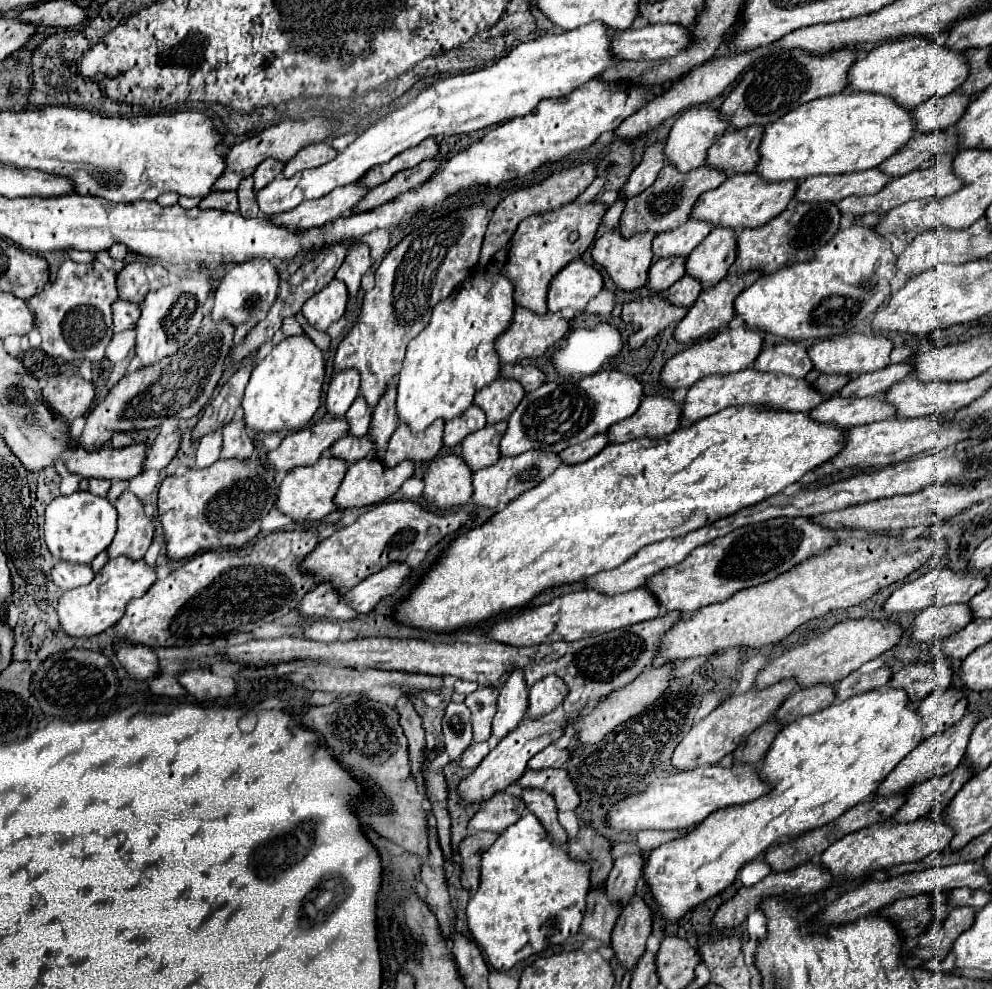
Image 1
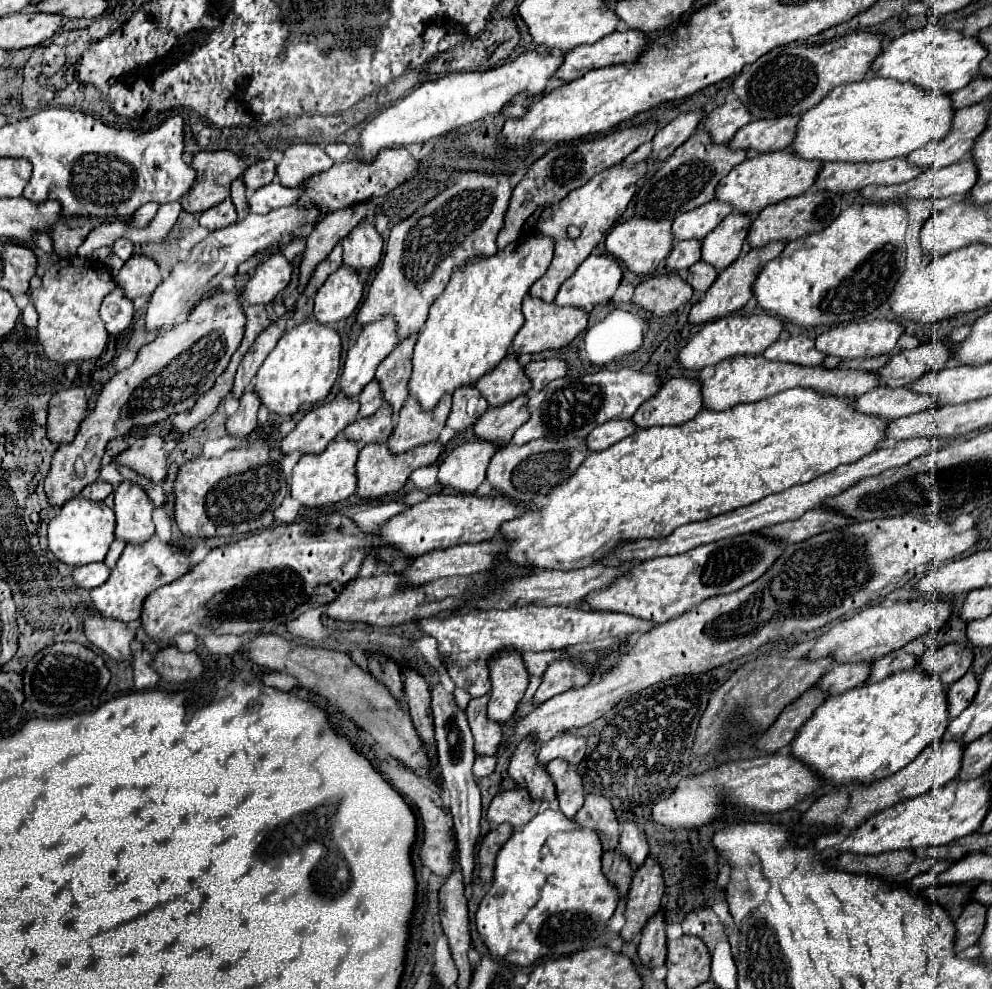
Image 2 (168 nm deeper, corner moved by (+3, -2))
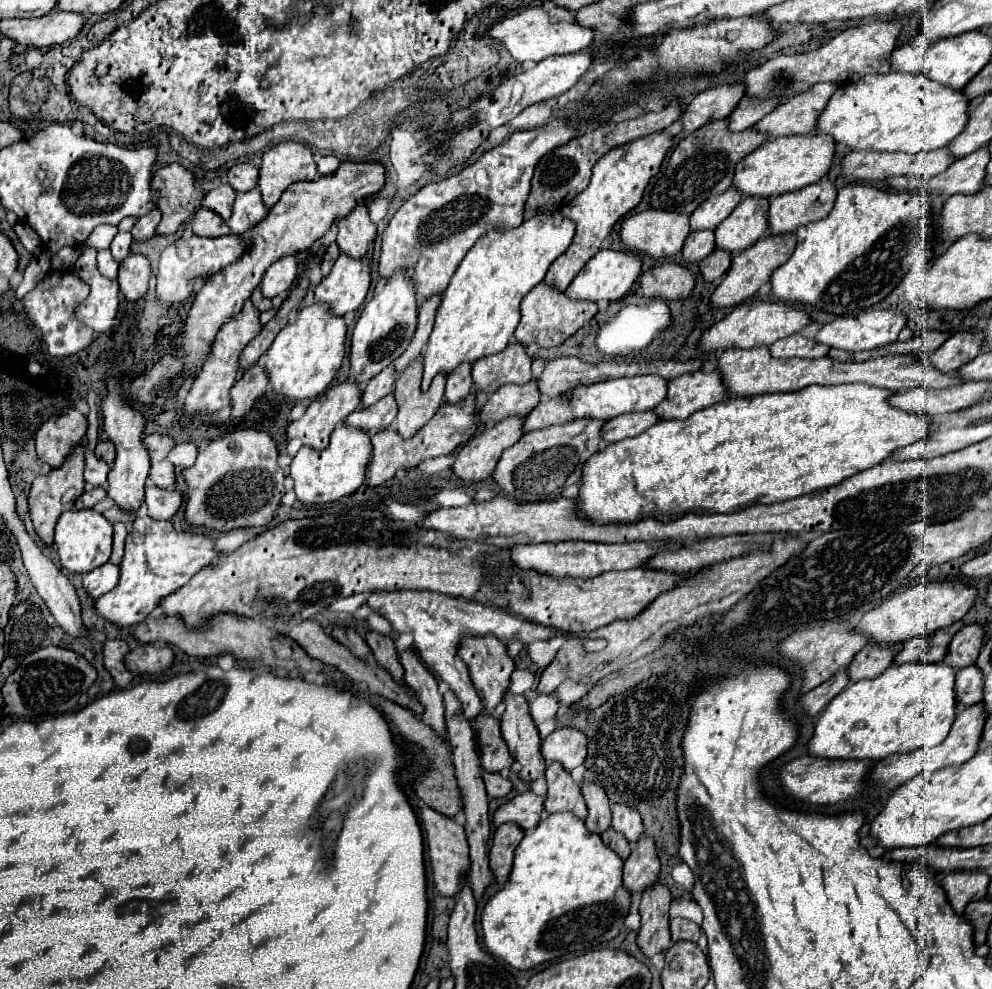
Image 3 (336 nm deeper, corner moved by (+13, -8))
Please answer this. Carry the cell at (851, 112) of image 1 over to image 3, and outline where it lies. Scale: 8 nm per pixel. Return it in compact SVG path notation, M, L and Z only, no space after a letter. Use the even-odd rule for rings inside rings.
M886 73L886 75L866 75L856 83L840 85L840 89L828 101L828 107L818 119L818 131L834 137L836 143L844 143L852 149L864 151L904 151L920 153L946 147L968 123L968 103L970 99L964 91L956 91L938 81L928 79L928 75L912 73Z

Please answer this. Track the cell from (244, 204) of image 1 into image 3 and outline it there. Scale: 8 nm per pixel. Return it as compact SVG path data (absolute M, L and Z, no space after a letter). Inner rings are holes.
M220 185L220 187L216 187L216 189L212 189L210 193L204 195L202 207L218 213L226 221L230 217L230 211L232 211L234 197L236 197L236 193L230 185Z

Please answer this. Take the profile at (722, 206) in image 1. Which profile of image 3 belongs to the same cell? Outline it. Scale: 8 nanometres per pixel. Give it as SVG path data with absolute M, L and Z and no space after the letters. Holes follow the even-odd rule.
M812 133L812 135L788 135L768 139L760 145L754 153L744 157L734 175L734 187L742 191L742 195L760 195L760 197L776 197L788 191L798 191L806 185L820 181L834 159L836 145L834 139L826 133Z

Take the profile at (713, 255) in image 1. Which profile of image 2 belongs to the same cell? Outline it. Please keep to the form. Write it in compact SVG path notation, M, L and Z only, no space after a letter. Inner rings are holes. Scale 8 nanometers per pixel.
M730 213L724 217L724 221L702 239L700 261L712 265L718 273L732 265L742 251L748 225L750 217L740 217L740 213Z

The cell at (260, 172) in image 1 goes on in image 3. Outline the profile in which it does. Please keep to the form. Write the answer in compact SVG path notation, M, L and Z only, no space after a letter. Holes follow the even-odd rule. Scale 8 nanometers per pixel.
M238 163L228 169L228 183L234 187L234 191L250 191L258 183L258 169L250 163Z

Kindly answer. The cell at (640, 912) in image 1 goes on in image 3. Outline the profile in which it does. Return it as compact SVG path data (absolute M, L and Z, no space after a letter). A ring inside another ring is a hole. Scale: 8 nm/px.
M642 835L624 863L624 887L630 893L644 891L646 887L654 885L658 873L660 873L660 859L656 853L656 841L648 835Z

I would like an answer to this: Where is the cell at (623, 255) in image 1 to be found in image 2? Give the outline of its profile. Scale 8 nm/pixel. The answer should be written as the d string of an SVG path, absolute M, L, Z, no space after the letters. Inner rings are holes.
M632 217L624 223L618 223L606 235L606 253L610 257L616 257L620 263L624 263L628 271L636 275L654 273L672 249L672 233L668 233L670 225L672 221L648 221L640 217Z

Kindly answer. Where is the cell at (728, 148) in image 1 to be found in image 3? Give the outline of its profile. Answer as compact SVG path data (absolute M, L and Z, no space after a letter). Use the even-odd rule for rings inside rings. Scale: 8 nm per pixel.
M818 83L816 87L810 87L810 91L794 95L786 103L778 105L770 115L760 119L754 129L768 133L770 137L810 135L816 131L818 117L836 89L838 83Z

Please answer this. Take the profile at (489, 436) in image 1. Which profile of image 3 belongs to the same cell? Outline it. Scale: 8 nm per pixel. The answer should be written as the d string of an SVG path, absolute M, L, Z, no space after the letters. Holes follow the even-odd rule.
M532 379L524 385L508 383L502 385L498 391L494 391L486 405L480 411L480 421L484 425L492 425L506 415L528 415L540 401L540 389L538 381Z

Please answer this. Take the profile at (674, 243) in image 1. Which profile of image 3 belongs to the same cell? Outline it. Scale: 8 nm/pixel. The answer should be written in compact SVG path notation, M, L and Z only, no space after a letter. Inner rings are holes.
M730 187L728 191L724 191L720 195L712 195L690 215L692 231L716 229L734 211L734 207L740 203L740 199L742 199L742 193L736 191L736 187Z

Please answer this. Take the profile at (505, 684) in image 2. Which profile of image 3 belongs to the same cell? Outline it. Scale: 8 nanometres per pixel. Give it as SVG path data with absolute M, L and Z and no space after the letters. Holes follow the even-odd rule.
M492 633L482 635L482 637L464 635L462 641L460 641L460 647L458 647L458 655L468 665L470 679L472 679L472 683L474 683L486 711L494 709L502 701L502 697L504 697L504 693L506 693L506 689L510 685L510 675L514 671L514 661L508 657L506 645L502 641L498 641L498 637L492 635Z

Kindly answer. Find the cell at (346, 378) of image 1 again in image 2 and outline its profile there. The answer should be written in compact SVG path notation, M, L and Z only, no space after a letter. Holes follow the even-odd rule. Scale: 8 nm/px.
M392 319L366 325L356 343L348 349L344 369L338 379L340 393L356 401L360 391L374 379L378 363L396 347L396 343L396 325Z

